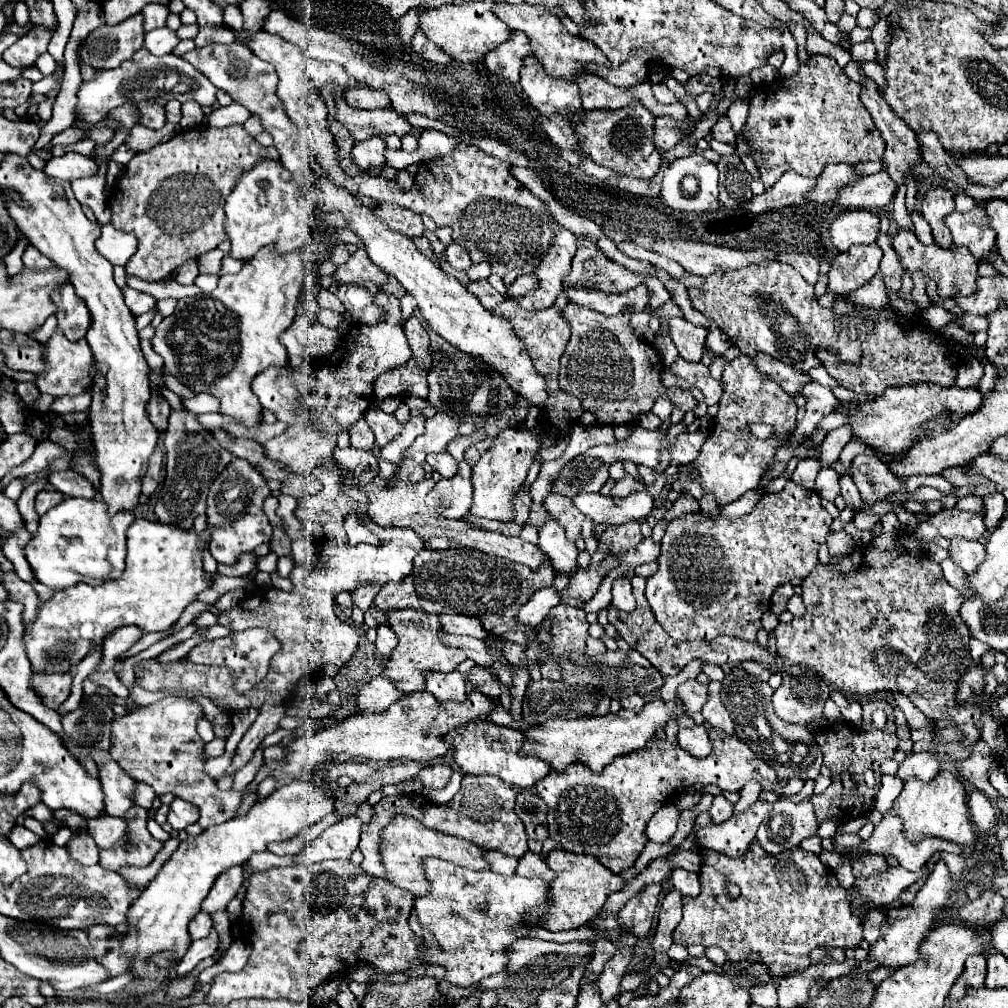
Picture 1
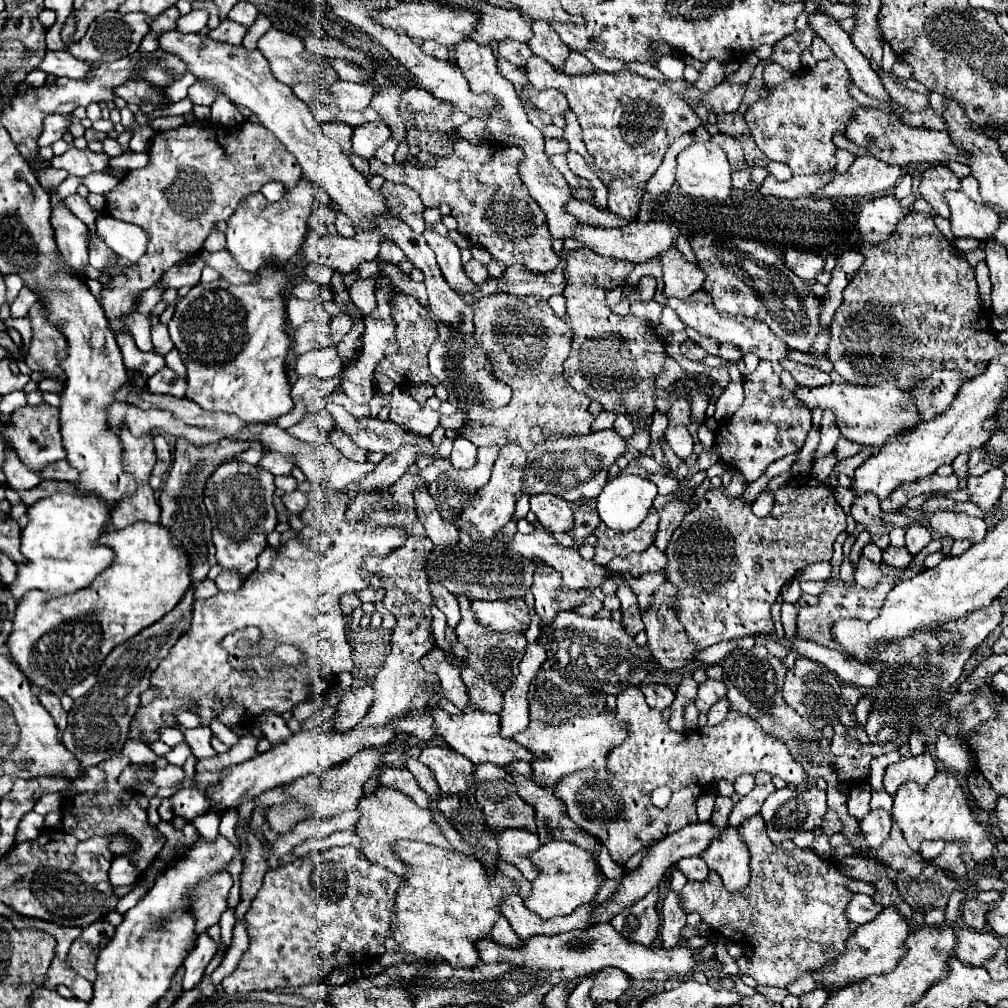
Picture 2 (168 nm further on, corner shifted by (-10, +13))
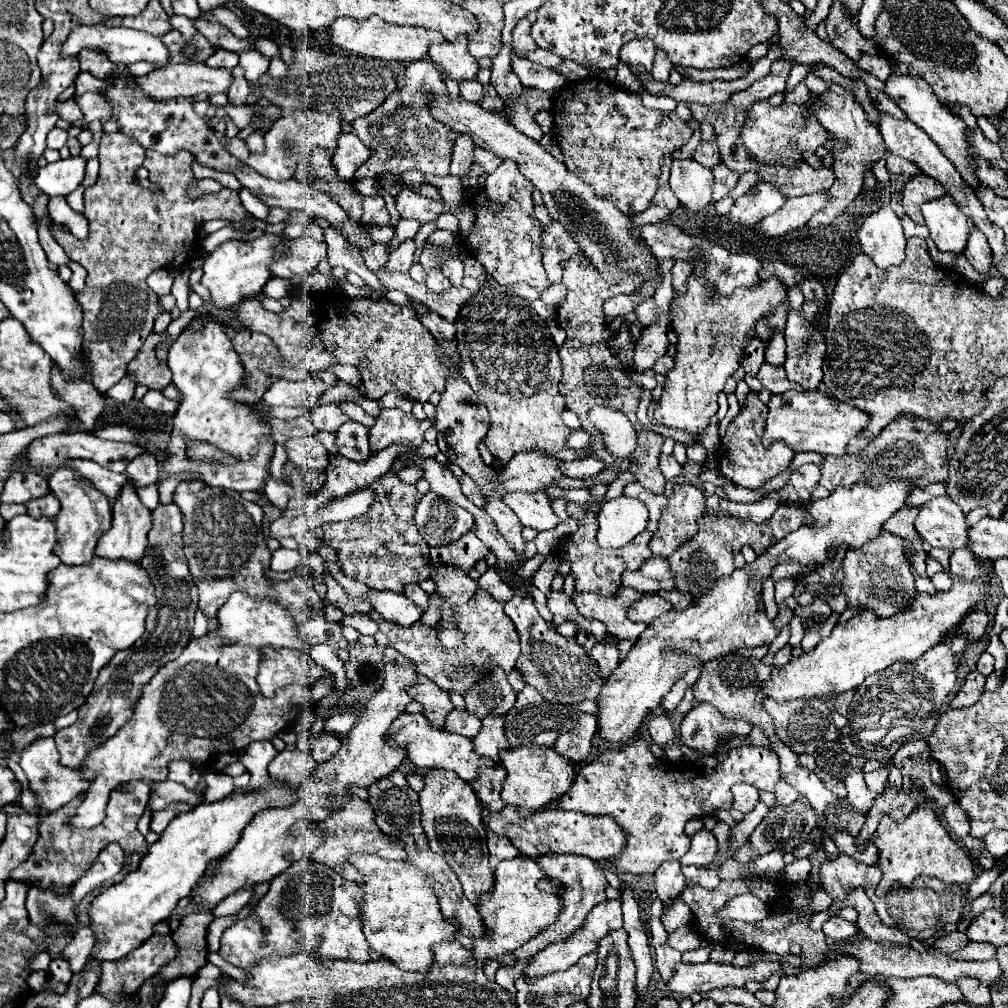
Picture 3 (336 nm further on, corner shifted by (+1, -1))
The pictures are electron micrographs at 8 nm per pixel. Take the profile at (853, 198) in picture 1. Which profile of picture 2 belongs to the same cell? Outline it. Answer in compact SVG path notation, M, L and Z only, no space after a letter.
M857 157L847 173L837 175L829 185L811 197L865 197L893 189L903 179L901 167L891 167L875 157Z

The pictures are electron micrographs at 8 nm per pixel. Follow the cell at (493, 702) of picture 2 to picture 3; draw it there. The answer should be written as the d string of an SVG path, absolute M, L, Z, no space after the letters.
M454 709L454 711L450 711L450 715L446 719L444 731L450 731L450 733L456 733L456 735L472 739L480 731L480 725L482 725L482 721L478 717L470 715L468 711Z

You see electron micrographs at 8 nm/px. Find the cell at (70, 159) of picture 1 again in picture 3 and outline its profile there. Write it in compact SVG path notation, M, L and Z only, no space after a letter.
M80 155L60 159L56 163L48 163L46 167L38 169L36 187L50 197L56 195L66 197L82 183L84 169L86 169L86 159Z

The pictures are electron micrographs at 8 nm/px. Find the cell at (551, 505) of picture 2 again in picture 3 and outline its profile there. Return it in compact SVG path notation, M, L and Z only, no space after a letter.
M544 491L536 495L524 495L524 493L504 493L504 503L518 515L520 523L524 527L532 527L536 531L548 531L554 529L560 519L554 515L550 507L550 499Z

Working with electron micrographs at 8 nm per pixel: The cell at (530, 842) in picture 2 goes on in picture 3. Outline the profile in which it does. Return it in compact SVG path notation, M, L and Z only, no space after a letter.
M488 831L488 851L490 851L490 867L496 869L496 865L504 859L514 859L518 857L518 849L504 837L496 835L494 831Z

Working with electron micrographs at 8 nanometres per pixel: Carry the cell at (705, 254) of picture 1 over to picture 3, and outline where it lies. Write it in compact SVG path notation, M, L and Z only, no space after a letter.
M552 221L552 225L542 229L540 249L542 249L542 263L548 273L548 279L555 284L561 283L560 261L582 253L580 247L576 247L576 241L570 237L570 233L558 221Z

